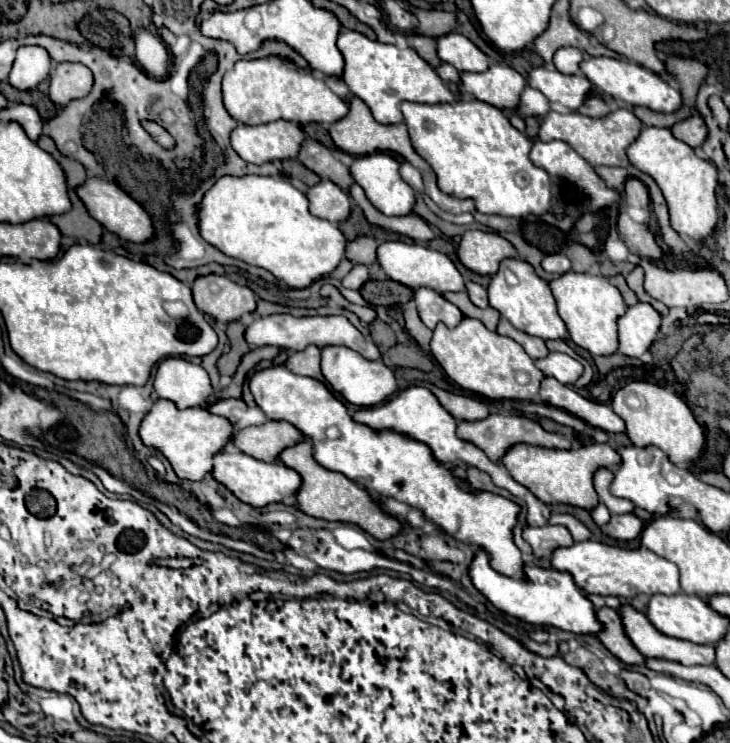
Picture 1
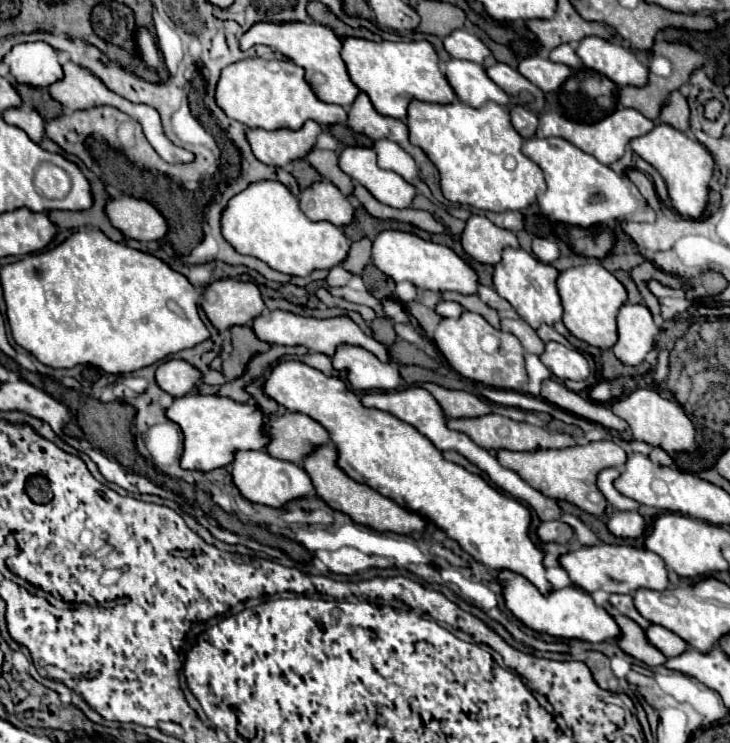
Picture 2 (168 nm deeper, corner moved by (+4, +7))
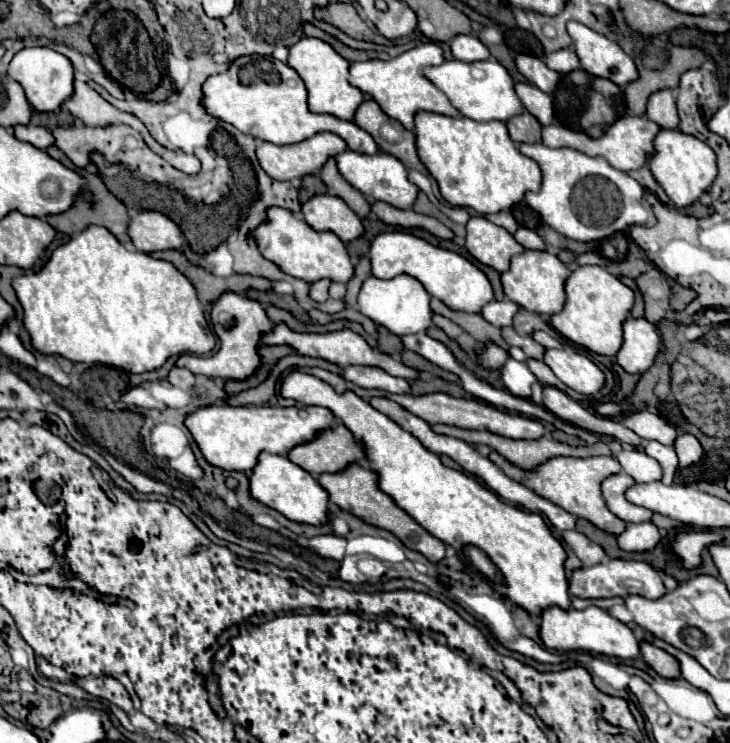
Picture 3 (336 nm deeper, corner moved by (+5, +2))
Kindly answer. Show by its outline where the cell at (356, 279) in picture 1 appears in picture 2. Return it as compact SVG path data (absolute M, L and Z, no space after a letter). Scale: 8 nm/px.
M337 265L337 267L333 267L333 269L329 271L327 283L333 285L333 287L343 287L343 285L347 285L347 281L349 281L351 277L353 277L353 273L349 273L349 271L345 271L341 265Z

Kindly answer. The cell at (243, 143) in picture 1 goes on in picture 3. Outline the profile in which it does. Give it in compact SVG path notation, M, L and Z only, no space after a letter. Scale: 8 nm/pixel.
M320 132L320 134L316 134L304 142L290 144L290 146L276 146L270 142L262 142L256 150L256 156L258 156L260 166L266 170L266 174L270 174L274 180L292 180L292 178L304 178L308 174L318 172L326 164L328 158L338 156L346 148L348 146L340 136L336 136L332 132Z

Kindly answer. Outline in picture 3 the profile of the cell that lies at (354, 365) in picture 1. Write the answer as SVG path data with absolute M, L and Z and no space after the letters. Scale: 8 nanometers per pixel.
M348 366L348 368L344 368L344 378L362 388L380 388L380 390L388 390L388 392L396 392L396 394L410 392L408 380L390 376L388 372L384 372L376 366Z

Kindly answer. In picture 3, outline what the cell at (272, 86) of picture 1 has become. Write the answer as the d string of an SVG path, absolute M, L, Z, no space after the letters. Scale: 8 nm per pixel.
M278 60L274 62L274 66L276 66L276 72L280 74L278 84L256 82L256 84L246 86L238 78L240 62L232 62L226 72L210 76L202 84L204 110L210 116L236 126L244 134L250 134L258 140L272 142L278 146L288 146L288 144L308 140L318 132L334 132L340 138L344 138L344 142L348 142L348 148L354 152L362 152L362 154L376 154L378 152L378 144L374 142L374 138L368 132L364 132L362 128L358 128L354 122L338 120L336 116L330 116L330 114L310 112L306 106L306 98L308 98L306 86L304 86L302 78L298 76L298 72L294 68L290 68L288 64L282 64Z

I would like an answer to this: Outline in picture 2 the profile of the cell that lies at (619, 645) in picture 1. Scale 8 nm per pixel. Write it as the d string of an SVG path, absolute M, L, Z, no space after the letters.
M615 615L613 619L621 629L621 635L617 637L617 645L621 647L621 651L643 661L649 667L665 663L665 655L661 655L661 651L647 641L645 631L635 621L627 619L625 615Z

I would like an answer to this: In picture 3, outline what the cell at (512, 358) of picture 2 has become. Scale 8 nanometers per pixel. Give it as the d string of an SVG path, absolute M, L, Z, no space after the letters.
M484 346L484 354L478 358L480 368L502 368L508 358L506 350L500 350L498 346Z

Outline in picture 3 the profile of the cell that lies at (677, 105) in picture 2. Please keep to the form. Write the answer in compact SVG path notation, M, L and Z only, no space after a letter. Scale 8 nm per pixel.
M658 90L648 98L646 118L656 122L660 128L678 128L676 98L672 90Z

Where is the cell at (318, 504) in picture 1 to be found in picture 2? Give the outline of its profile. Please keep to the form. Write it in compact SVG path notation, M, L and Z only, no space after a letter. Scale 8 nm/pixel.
M321 445L317 447L315 451L311 451L305 461L303 461L303 469L307 471L307 475L311 477L313 481L313 487L317 491L317 495L333 509L333 511L341 511L345 515L349 515L355 523L359 525L365 525L365 527L371 527L375 531L391 531L391 533L401 533L401 535L409 535L413 531L425 531L425 521L403 509L401 505L397 505L393 499L389 497L383 497L381 493L377 493L375 489L363 485L363 483L357 483L353 481L351 477L347 477L337 465L335 465L335 459L337 459L337 451L333 449L333 445Z

